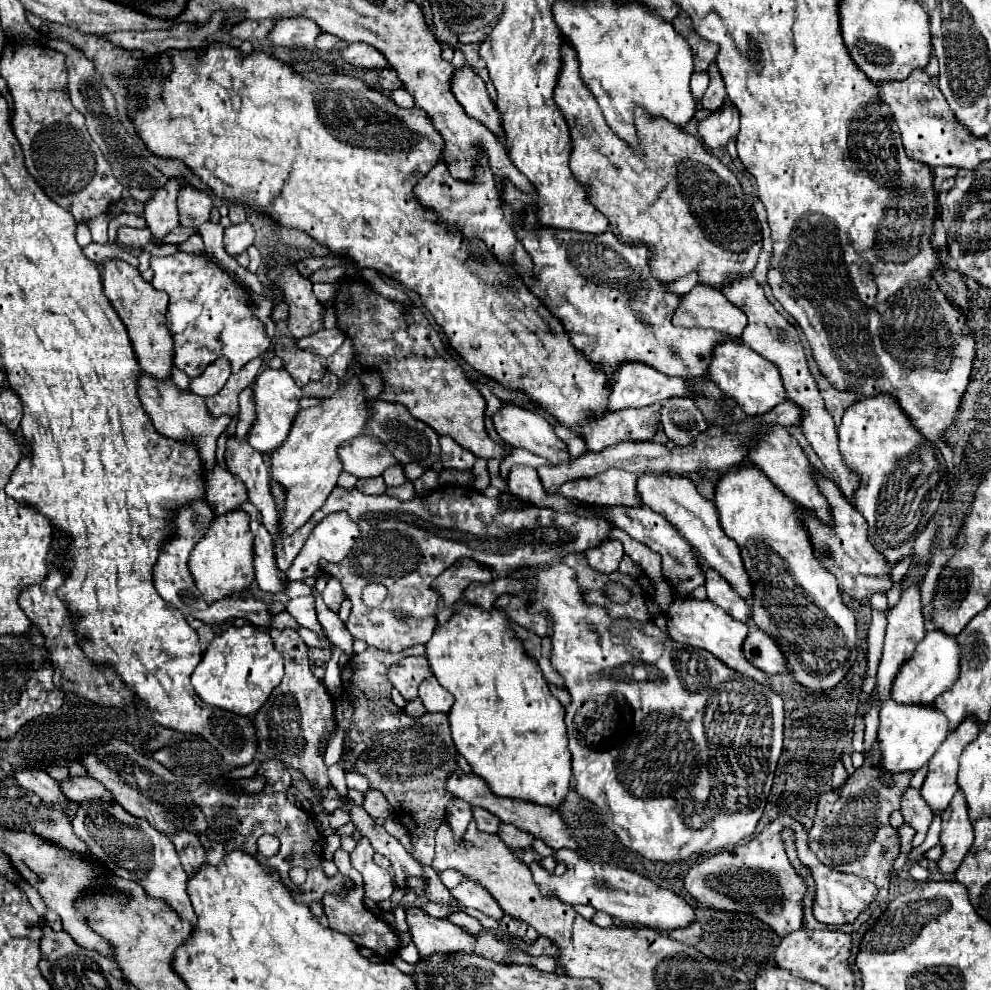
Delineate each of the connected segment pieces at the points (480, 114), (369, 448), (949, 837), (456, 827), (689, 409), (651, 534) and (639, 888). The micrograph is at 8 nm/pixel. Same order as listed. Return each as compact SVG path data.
M464 64L462 68L454 70L450 88L470 118L482 122L496 136L502 136L502 128L498 122L500 114L496 112L496 108L486 92L484 80L474 72L472 66Z
M358 436L344 442L338 450L344 470L356 478L378 478L390 466L398 466L394 456L374 436Z
M958 792L950 806L942 812L940 842L944 846L944 856L938 860L938 866L944 874L950 874L960 866L974 842L974 828L966 812L966 800L962 792Z
M458 798L450 800L450 804L448 804L448 824L452 826L454 840L462 842L462 836L466 834L470 820L472 820L472 806L466 804L464 800L458 800Z
M674 398L668 400L662 406L662 416L660 416L662 428L676 446L694 444L694 438L706 432L710 422L702 416L702 412L696 408L696 404L690 398Z
M600 506L602 516L612 522L616 528L628 532L634 540L646 544L650 550L658 552L662 556L662 572L664 578L670 580L670 586L678 592L690 594L694 588L704 586L706 584L706 576L704 576L704 568L698 562L698 556L694 554L692 546L680 536L680 532L658 512L646 508L646 506Z
M570 852L568 870L562 876L550 876L538 862L530 864L532 876L536 884L540 886L542 894L556 894L562 902L568 904L590 904L596 910L608 912L610 916L622 920L624 924L642 924L646 928L652 928L660 934L674 932L678 928L686 928L694 924L694 908L690 902L686 902L682 896L674 894L672 890L656 886L650 878L618 868L614 864L602 864L602 862L588 862L574 852Z

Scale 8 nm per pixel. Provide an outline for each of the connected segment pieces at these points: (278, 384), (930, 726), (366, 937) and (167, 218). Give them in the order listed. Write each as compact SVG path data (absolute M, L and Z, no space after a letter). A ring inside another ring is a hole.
M284 368L262 370L258 374L258 378L254 380L252 390L256 396L256 422L248 434L248 442L258 452L272 452L274 448L278 448L286 440L286 436L294 424L294 418L300 410L298 404L302 398L302 390L294 384L292 376Z
M886 700L880 710L878 728L882 766L890 772L914 772L922 768L946 740L948 732L950 726L946 716L942 716L932 704L894 704L894 700Z
M338 848L336 854L334 854L334 864L338 866L338 872L340 872L340 874L348 876L350 880L354 880L354 890L352 890L344 900L340 900L340 898L336 898L336 896L332 896L332 894L326 894L326 896L324 896L322 904L324 904L324 914L326 914L326 918L328 918L328 926L330 926L334 932L342 932L342 934L350 936L358 946L370 948L378 958L382 958L382 960L392 960L392 956L396 954L396 950L398 950L398 946L400 946L400 938L398 938L398 934L392 930L392 926L390 926L384 918L380 918L378 914L374 914L372 910L366 908L366 904L364 904L364 892L362 892L362 876L360 876L358 870L352 868L352 864L350 864L350 854L344 852L342 848Z
M170 180L144 206L144 218L148 222L148 228L154 236L154 240L158 240L158 242L162 242L164 236L178 226L178 210L176 210L178 190L180 190L178 184L174 180Z

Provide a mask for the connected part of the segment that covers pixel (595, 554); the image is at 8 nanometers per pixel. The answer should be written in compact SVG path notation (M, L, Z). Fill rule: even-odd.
M608 540L606 544L600 544L598 548L588 550L586 558L588 558L588 564L592 568L596 568L596 570L600 570L604 574L610 574L610 572L618 570L622 554L624 554L622 542L620 540Z

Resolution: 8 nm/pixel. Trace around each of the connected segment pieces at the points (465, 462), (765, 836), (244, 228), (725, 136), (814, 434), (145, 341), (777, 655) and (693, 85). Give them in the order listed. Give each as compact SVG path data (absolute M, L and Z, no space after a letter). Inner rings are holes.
M442 436L440 438L440 460L442 460L442 466L448 468L448 470L458 470L458 472L468 472L472 470L474 466L474 454L468 452L466 448L462 448L460 444L456 444L452 438L448 436Z
M788 814L778 816L764 830L746 844L732 850L720 850L710 858L704 858L690 866L684 874L684 888L694 900L706 904L706 908L722 908L722 912L750 912L750 916L762 920L780 938L804 928L804 880L788 860L780 830L790 826L796 834L796 844L806 844L808 830Z
M250 222L236 224L224 230L224 248L230 256L246 252L248 246L252 246L252 242L254 242L254 228Z
M724 102L724 106L710 112L708 118L698 120L698 138L710 150L726 148L728 142L736 138L738 130L738 110L732 102Z
M742 276L742 280L734 280L734 284L730 284L730 288L720 288L720 290L732 304L736 304L748 316L748 326L744 328L742 342L746 346L750 346L754 352L758 352L760 356L764 356L766 360L770 360L772 364L776 364L776 368L780 370L788 398L794 400L804 410L804 418L802 418L800 428L802 428L806 440L810 442L810 446L814 448L814 452L818 454L818 458L822 460L826 470L830 472L830 476L832 476L834 484L840 488L840 492L848 500L852 500L854 488L858 488L858 476L854 476L854 472L850 472L846 468L846 462L842 460L842 454L838 452L836 426L834 426L832 416L824 408L824 400L818 392L814 376L808 370L808 362L804 356L804 346L800 342L798 330L768 302L762 286L758 286L754 276Z
M110 260L102 264L102 284L104 294L110 304L122 318L128 336L132 340L136 358L142 370L156 380L168 380L174 368L174 340L170 340L170 330L166 328L166 304L168 296L164 292L154 290L152 284L144 282L140 272L122 260Z
M756 626L750 628L748 638L744 640L744 656L766 674L784 674L790 672L786 668L786 658L782 656L782 650L766 632L758 630Z
M694 74L692 82L690 82L690 90L696 100L696 108L700 108L700 98L704 96L706 88L708 88L708 74Z

